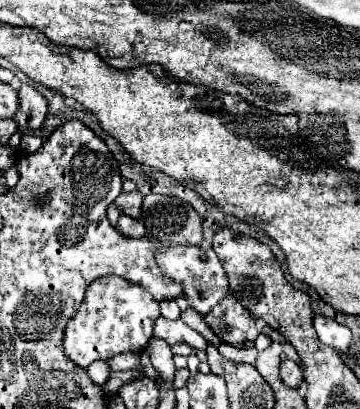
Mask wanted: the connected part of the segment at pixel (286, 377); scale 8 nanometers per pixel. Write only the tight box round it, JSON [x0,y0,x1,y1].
[281,358,303,388]

